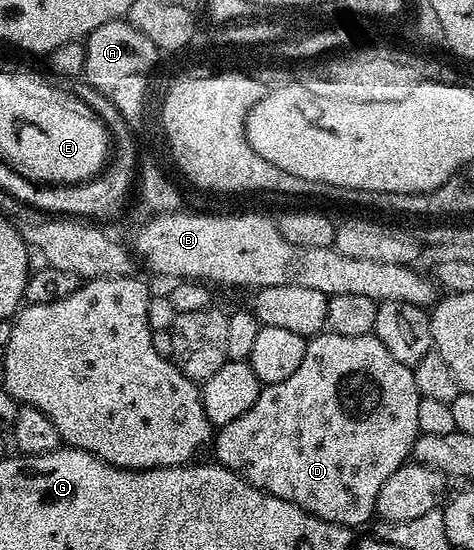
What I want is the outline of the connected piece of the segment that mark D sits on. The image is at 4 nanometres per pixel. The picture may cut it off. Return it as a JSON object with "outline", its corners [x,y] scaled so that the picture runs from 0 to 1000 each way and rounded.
{"outline":[[[679,604],[662,607],[643,625],[643,645],[639,662],[605,684],[605,691],[589,691],[589,698],[570,702],[553,700],[546,720],[504,764],[487,764],[487,771],[464,776],[447,798],[449,825],[464,845],[475,847],[487,858],[496,858],[513,873],[521,873],[538,887],[557,891],[572,902],[589,902],[597,909],[618,913],[631,924],[639,924],[648,933],[660,935],[669,942],[679,942],[692,949],[705,949],[717,956],[738,960],[762,960],[762,955],[785,951],[795,931],[795,911],[800,909],[800,887],[816,880],[816,865],[833,858],[846,847],[865,838],[871,824],[871,809],[880,791],[888,787],[884,778],[884,727],[888,715],[876,705],[876,684],[869,671],[854,665],[787,607],[774,611],[715,611],[700,604]]]}

